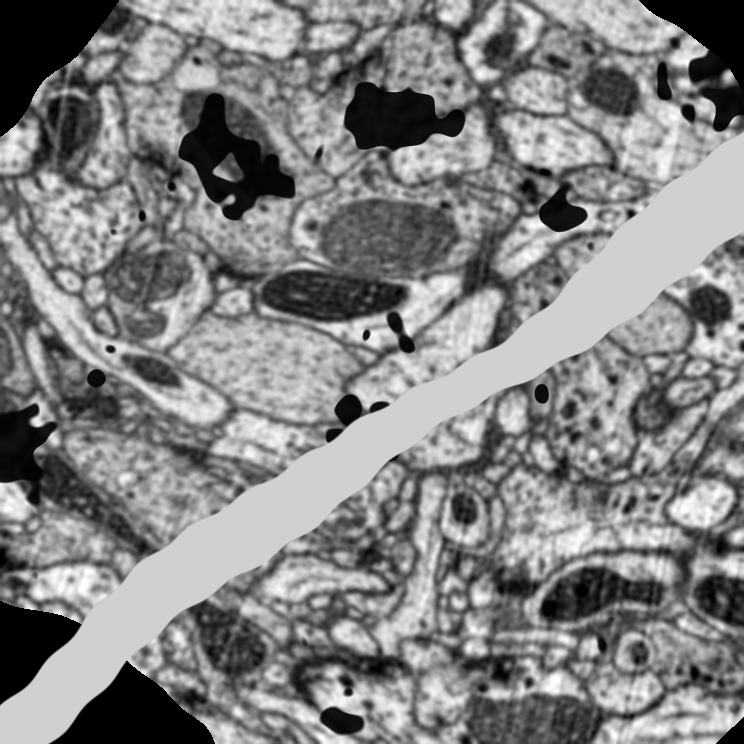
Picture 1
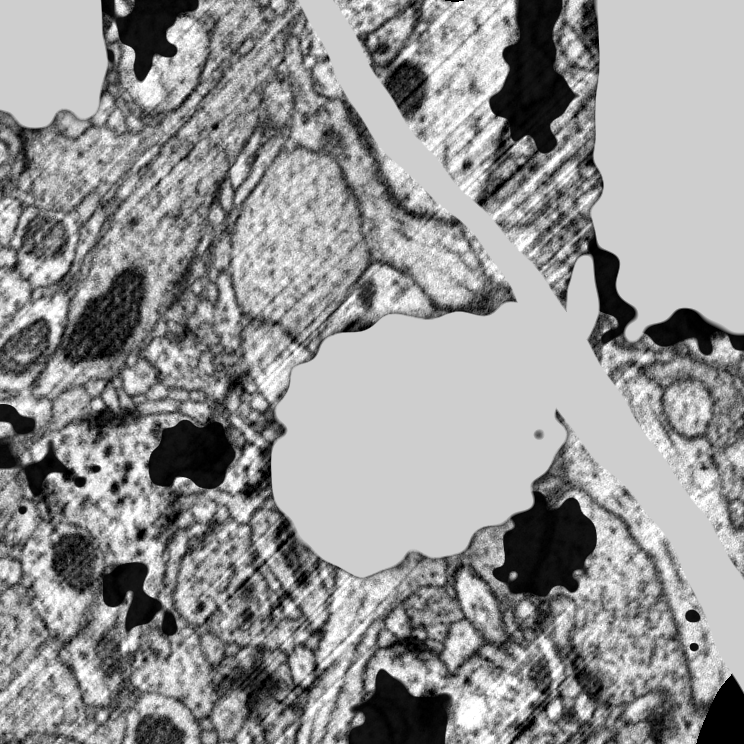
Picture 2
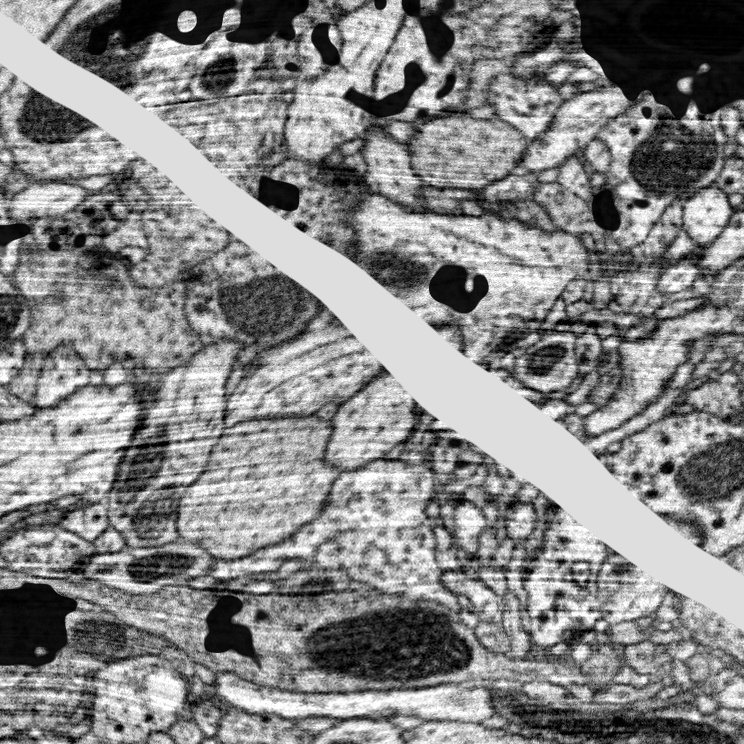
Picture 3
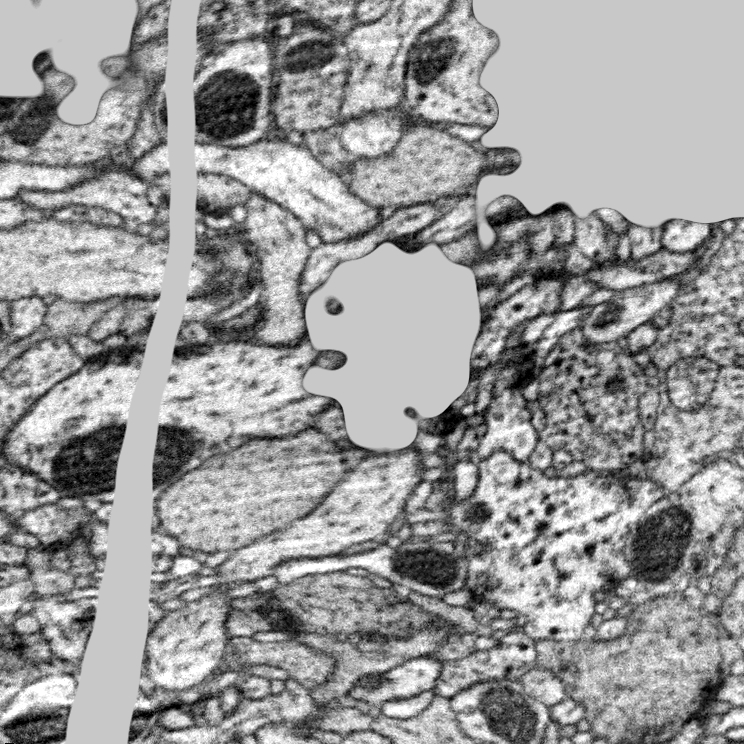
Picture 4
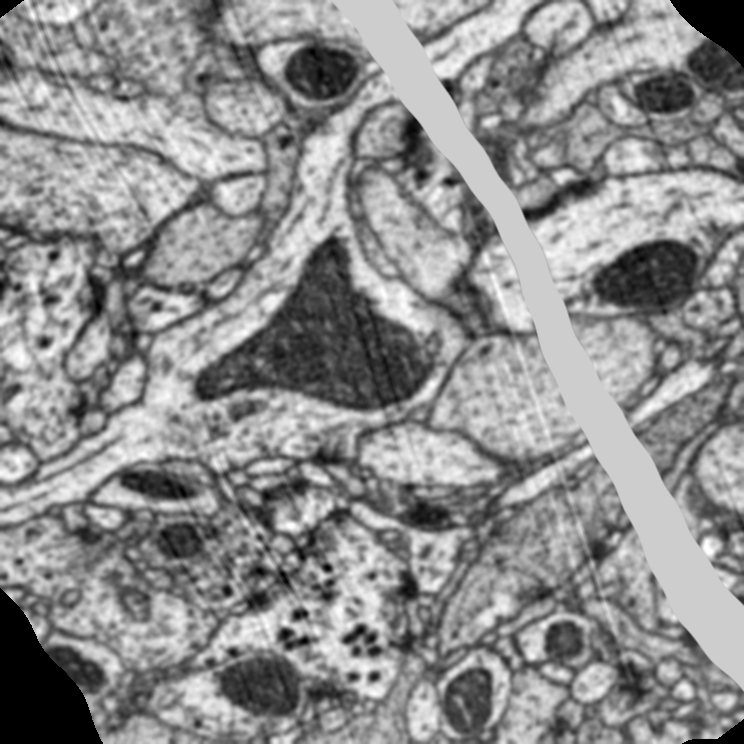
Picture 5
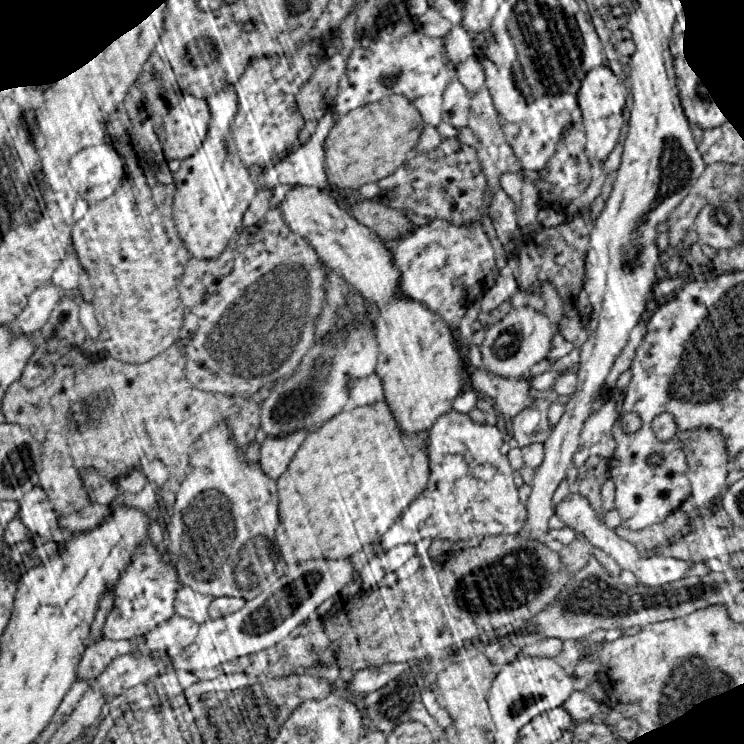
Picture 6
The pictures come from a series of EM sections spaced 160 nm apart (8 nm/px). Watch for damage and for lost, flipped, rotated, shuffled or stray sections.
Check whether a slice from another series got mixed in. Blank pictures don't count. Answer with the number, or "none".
none

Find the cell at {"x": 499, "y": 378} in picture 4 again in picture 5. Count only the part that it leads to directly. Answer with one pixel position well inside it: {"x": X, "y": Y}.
{"x": 293, "y": 511}

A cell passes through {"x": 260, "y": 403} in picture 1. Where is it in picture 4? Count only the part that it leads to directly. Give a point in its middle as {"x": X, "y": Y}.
{"x": 235, "y": 498}

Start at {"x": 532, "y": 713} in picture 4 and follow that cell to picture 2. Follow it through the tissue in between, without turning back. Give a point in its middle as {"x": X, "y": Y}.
{"x": 18, "y": 356}

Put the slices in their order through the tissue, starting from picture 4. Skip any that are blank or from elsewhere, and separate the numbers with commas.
4, 5, 2, 3, 6, 1

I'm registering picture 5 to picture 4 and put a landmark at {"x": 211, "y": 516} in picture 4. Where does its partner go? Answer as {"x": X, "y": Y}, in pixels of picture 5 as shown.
{"x": 621, "y": 370}

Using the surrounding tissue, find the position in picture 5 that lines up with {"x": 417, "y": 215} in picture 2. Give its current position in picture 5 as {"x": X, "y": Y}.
{"x": 506, "y": 285}

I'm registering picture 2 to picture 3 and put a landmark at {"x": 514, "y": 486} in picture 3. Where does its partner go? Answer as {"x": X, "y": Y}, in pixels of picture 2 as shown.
{"x": 192, "y": 491}

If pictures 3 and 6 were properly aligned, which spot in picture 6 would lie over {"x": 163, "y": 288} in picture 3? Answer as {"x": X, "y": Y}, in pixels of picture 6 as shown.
{"x": 149, "y": 371}

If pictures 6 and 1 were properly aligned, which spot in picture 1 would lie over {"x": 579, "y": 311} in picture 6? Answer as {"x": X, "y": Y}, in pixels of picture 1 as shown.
{"x": 519, "y": 575}

